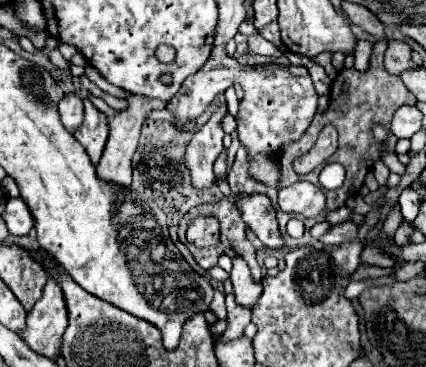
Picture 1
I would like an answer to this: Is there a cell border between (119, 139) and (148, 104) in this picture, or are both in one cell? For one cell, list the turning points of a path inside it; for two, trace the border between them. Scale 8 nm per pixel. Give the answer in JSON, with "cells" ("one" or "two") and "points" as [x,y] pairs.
{"cells":"one","points":[[130,123]]}

